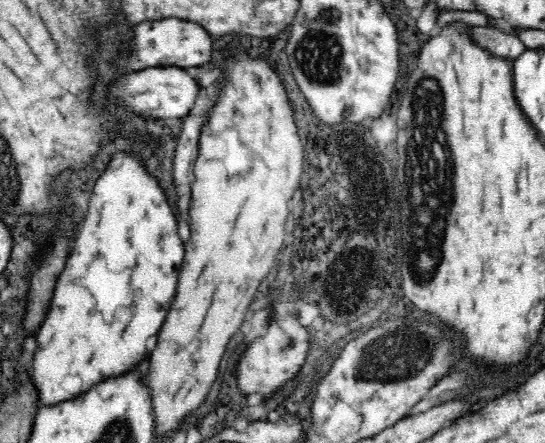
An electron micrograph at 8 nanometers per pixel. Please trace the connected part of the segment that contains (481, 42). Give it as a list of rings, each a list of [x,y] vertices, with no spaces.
[[[472,26],[467,33],[476,45],[487,49],[496,57],[517,58],[527,49],[520,38],[514,37],[501,29],[486,26]]]

